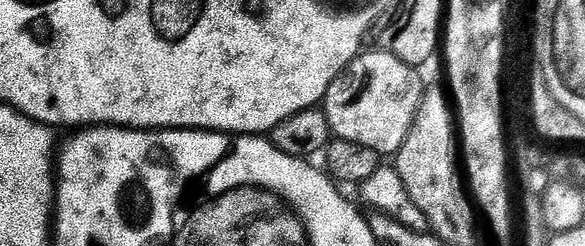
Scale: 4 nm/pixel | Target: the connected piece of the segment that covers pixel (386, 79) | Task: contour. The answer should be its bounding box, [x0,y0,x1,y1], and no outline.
[322,51,422,158]

